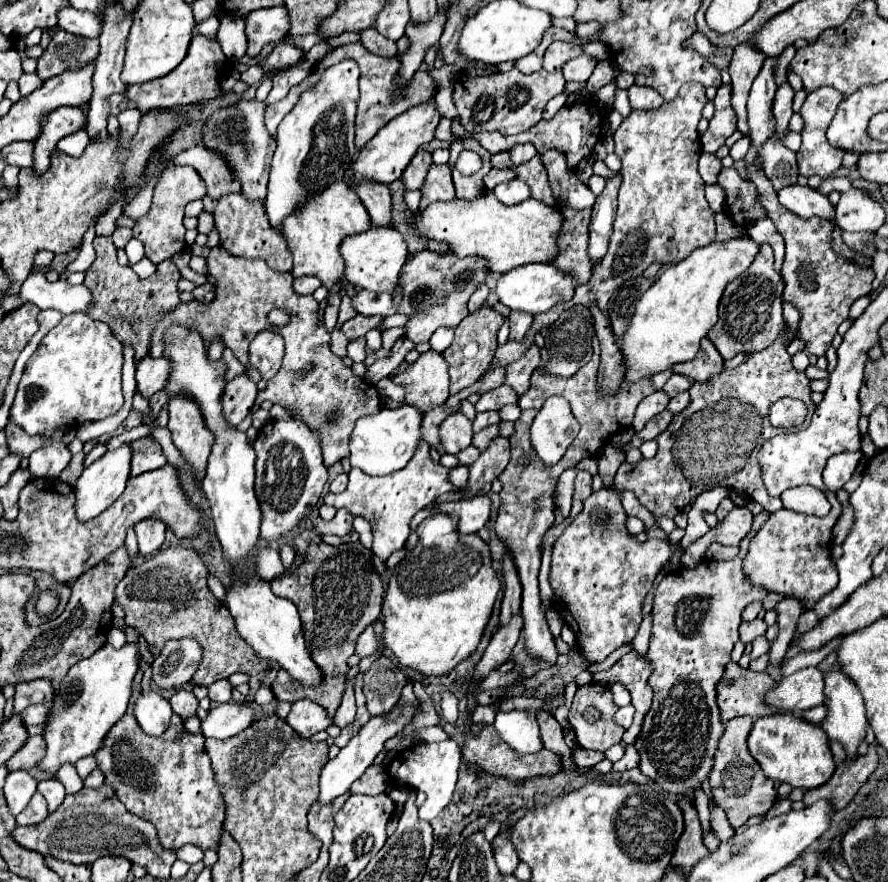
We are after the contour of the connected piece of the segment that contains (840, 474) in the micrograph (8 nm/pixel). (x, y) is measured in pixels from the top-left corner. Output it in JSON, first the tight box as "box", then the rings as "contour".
{"box":[822,451,862,491],"contour":[[[846,451],[846,453],[838,453],[838,455],[830,457],[822,473],[826,487],[830,491],[842,489],[842,485],[852,477],[852,473],[854,473],[860,457],[862,457],[862,451],[856,451],[856,453],[848,453]]]}

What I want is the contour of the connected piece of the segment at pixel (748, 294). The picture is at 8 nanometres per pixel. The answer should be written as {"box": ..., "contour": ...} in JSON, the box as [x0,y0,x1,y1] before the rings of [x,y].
{"box":[706,245,786,359],"contour":[[[762,245],[754,263],[726,285],[718,307],[718,323],[706,335],[724,359],[732,359],[738,353],[762,351],[784,335],[786,323],[782,317],[782,291],[784,281],[774,269],[774,253],[768,245]]]}

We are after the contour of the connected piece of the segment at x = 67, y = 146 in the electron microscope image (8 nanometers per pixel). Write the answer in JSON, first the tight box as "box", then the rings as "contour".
{"box":[58,129,88,157],"contour":[[[82,129],[82,131],[76,131],[72,135],[66,135],[60,143],[58,143],[58,149],[66,155],[72,155],[72,157],[80,157],[80,153],[84,153],[88,145],[88,133]]]}

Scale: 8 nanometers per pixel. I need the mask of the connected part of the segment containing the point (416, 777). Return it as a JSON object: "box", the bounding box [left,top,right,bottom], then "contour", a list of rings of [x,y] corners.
{"box":[386,739,460,821],"contour":[[[448,739],[442,743],[422,743],[404,749],[396,755],[396,759],[392,759],[392,763],[388,763],[386,769],[392,781],[426,793],[426,801],[420,805],[420,817],[432,821],[452,801],[452,793],[458,781],[458,765],[460,765],[460,749],[454,739]]]}

